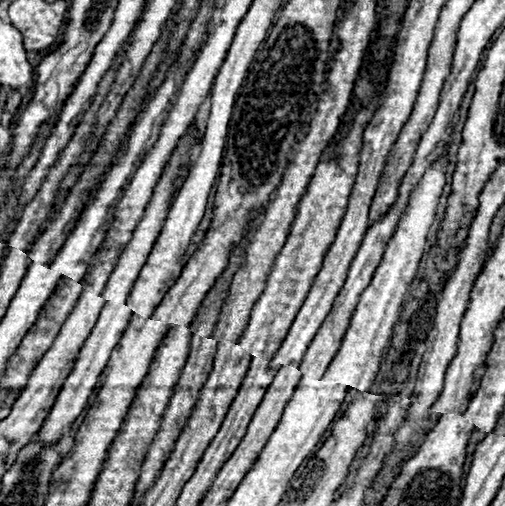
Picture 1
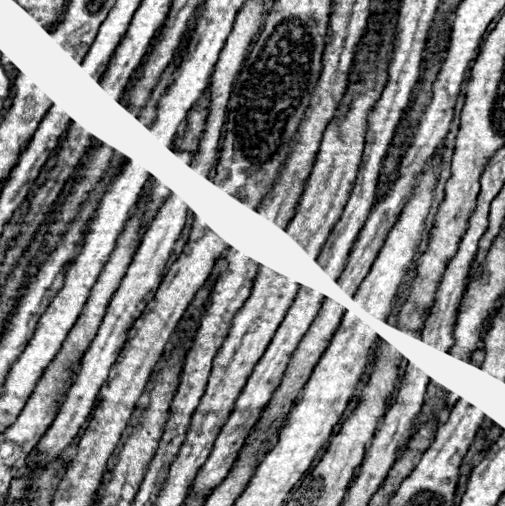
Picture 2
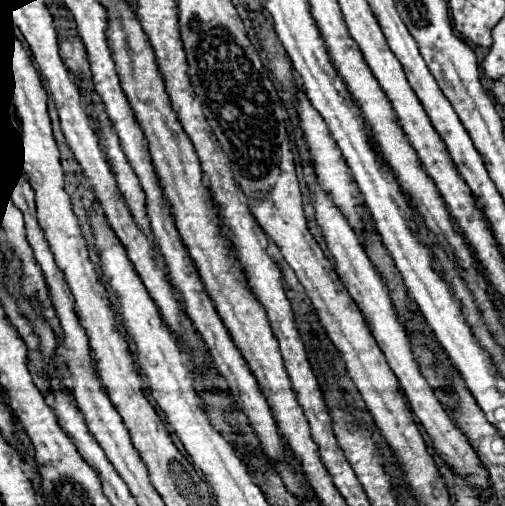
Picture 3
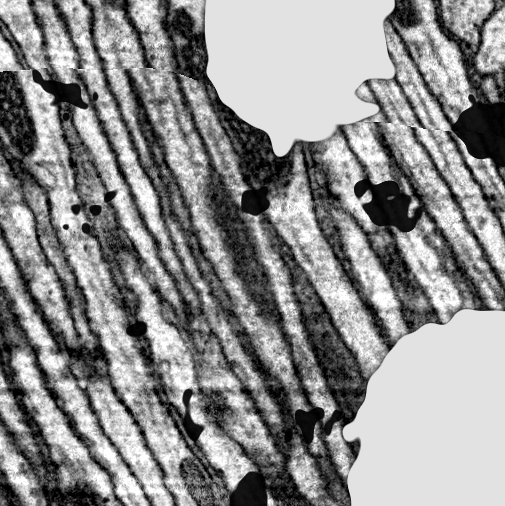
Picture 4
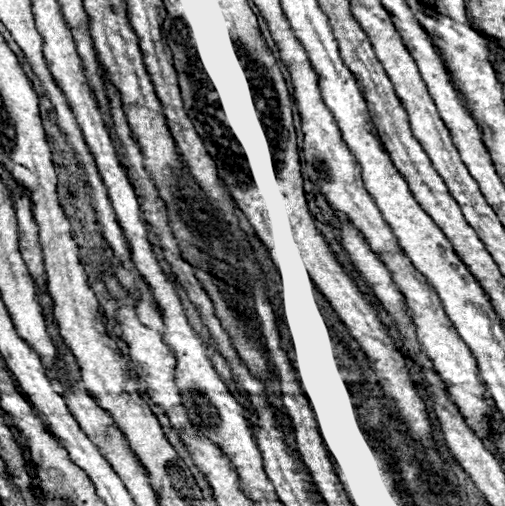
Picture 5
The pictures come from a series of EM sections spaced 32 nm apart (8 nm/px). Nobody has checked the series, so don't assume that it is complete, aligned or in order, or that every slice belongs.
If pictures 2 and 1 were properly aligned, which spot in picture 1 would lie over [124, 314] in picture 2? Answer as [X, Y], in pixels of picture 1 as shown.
[144, 301]

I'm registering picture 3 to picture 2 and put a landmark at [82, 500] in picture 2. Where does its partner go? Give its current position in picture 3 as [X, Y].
[419, 497]

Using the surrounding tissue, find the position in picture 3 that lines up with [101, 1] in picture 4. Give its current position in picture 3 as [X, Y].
[113, 2]

